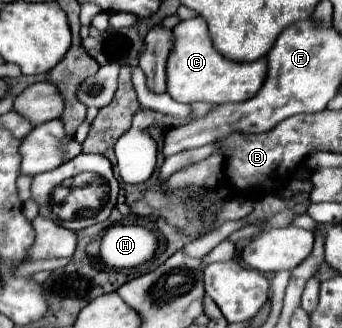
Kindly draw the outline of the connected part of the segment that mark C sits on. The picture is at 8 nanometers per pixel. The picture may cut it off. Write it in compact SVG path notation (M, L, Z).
M200 18L180 22L178 26L172 28L172 34L174 34L174 44L166 64L166 82L168 82L168 94L176 102L184 104L244 102L260 90L266 78L266 58L250 64L236 64L222 58L210 42L206 22L202 22Z

